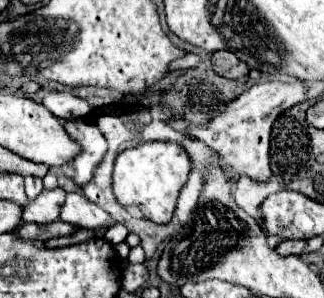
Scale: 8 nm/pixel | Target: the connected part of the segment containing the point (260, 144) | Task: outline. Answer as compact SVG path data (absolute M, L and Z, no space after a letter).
M269 81L261 85L253 85L247 93L241 93L237 99L225 105L221 111L213 111L207 125L189 125L185 131L205 143L211 151L215 151L229 169L237 177L249 177L259 183L269 183L271 169L269 169L269 145L271 145L271 129L275 119L287 111L289 107L301 103L307 95L303 81L283 83L283 81Z

